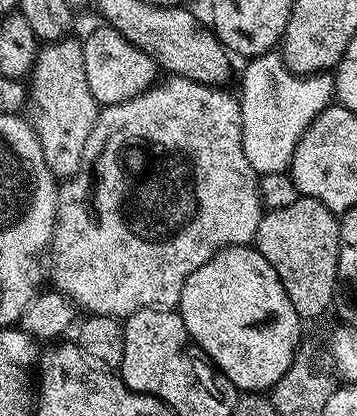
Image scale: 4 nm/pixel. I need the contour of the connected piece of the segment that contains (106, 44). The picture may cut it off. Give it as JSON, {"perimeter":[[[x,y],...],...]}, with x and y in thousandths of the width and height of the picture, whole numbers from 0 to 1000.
{"perimeter":[[[308,65],[266,70],[246,89],[230,91],[238,132],[238,190],[249,190],[249,219],[280,255],[336,252],[361,238],[389,233],[437,202],[440,159],[431,142],[406,132],[361,94]]]}

